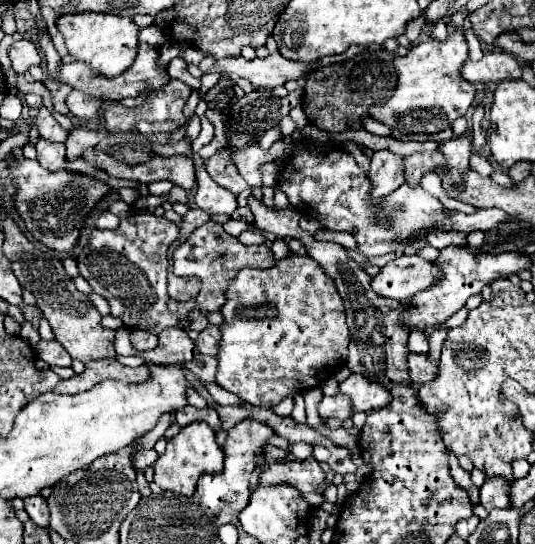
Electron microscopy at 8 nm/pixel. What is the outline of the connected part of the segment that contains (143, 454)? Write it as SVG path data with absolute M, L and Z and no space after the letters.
M137 449L133 455L133 467L143 473L147 467L151 467L157 461L157 457L159 455L155 449Z

